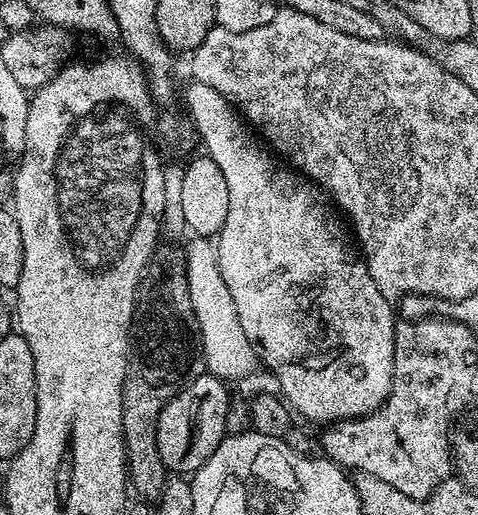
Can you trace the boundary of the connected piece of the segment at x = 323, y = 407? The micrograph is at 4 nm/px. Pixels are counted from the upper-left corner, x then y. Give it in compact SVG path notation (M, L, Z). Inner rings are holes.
M195 82L189 84L189 88L184 92L184 100L188 103L190 112L188 114L192 123L196 126L203 151L211 160L218 162L218 170L222 170L222 176L226 178L226 188L230 190L230 210L222 230L218 233L215 245L218 262L222 270L222 278L226 282L226 290L230 290L230 298L234 298L234 310L238 310L238 318L246 338L251 340L258 349L259 355L262 357L263 367L265 364L276 375L276 380L280 383L281 388L279 391L282 393L283 399L290 405L293 413L299 414L301 412L308 420L317 420L320 426L331 426L337 420L358 420L362 416L368 416L372 413L373 408L381 408L385 398L392 392L394 334L398 323L398 316L394 311L393 301L387 300L382 294L382 290L378 290L374 278L370 278L368 263L364 261L363 255L358 251L341 213L334 207L333 201L329 199L324 189L319 184L309 180L307 176L281 163L253 135L249 125L242 119L241 113L228 103L226 97L218 94L218 90L214 90L214 86Z

